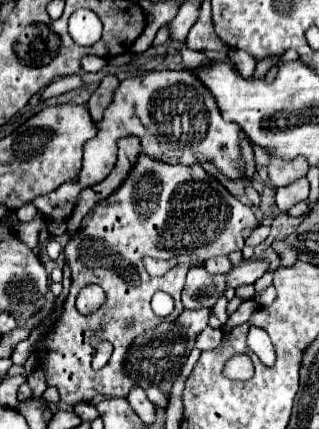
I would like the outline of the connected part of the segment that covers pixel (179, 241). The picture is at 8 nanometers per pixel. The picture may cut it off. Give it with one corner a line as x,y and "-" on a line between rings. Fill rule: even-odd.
140,154
124,184
82,220
80,230
66,246
64,254
72,268
72,288
64,302
62,316
34,348
38,368
44,370
46,384
58,388
60,400
66,404
86,402
98,396
126,396
132,388
130,378
122,372
128,346
138,334
164,320
150,308
152,294
156,290
164,290
174,298
176,310
166,318
172,322
184,310
180,292
184,288
188,268
202,266
212,256
242,250
242,230
256,226
258,220
252,208
236,200
222,184
204,172
200,164
172,166
-
144,256
154,260
176,260
176,266
162,276
150,276
142,264
-
88,284
102,286
106,300
98,312
82,316
74,302
78,292
-
94,336
114,346
112,358
98,372
90,366
96,354
92,346

